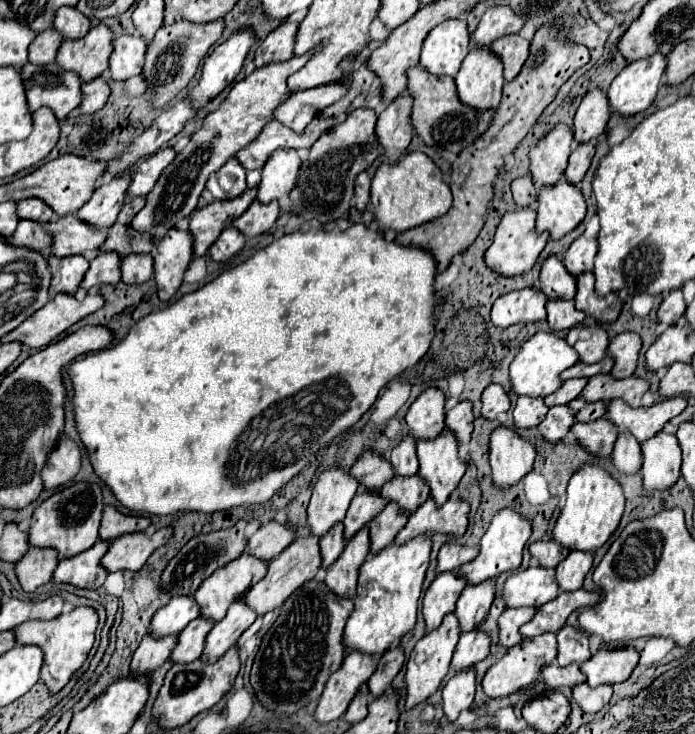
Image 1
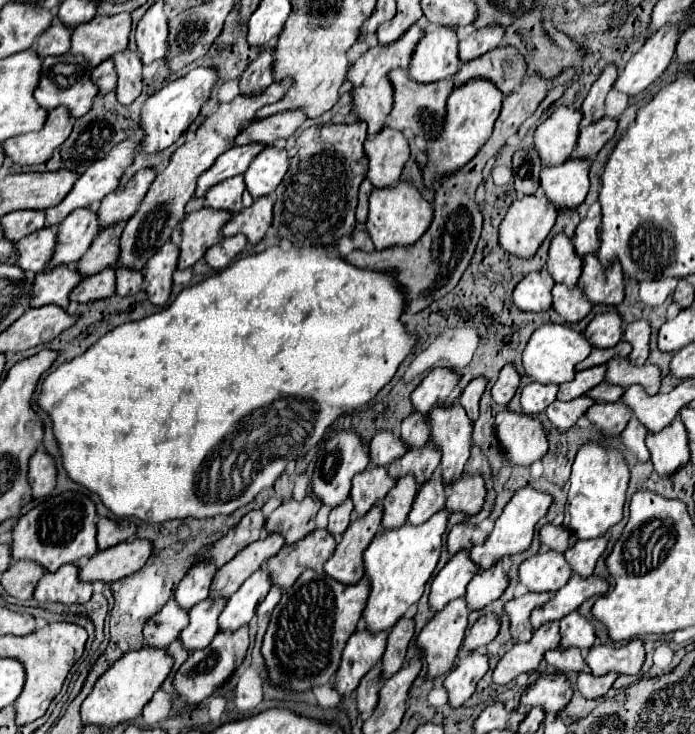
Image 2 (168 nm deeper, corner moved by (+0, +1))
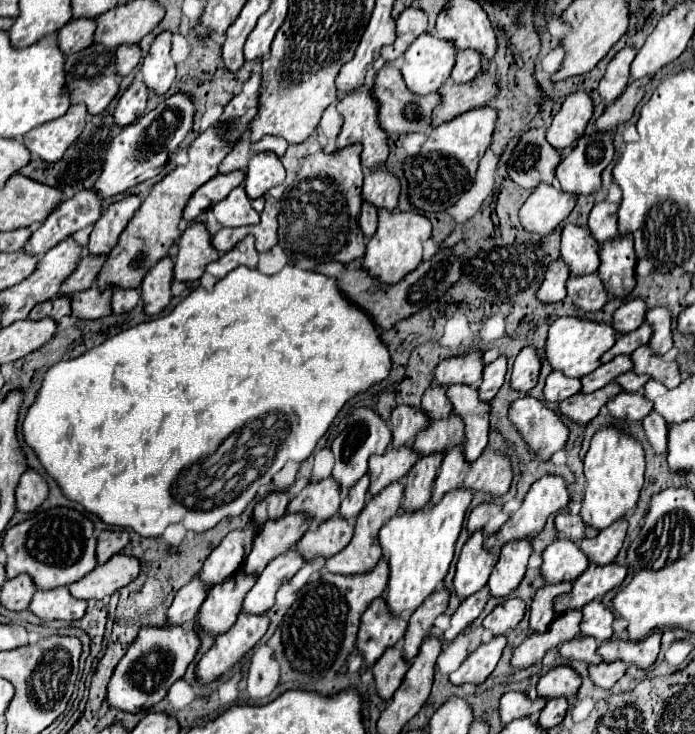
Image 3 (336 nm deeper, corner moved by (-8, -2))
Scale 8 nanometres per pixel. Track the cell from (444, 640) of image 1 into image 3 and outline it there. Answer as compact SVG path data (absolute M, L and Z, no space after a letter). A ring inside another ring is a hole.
M486 588L478 590L478 592L472 594L470 598L466 598L466 600L458 606L458 610L452 614L450 628L444 632L444 640L446 640L446 642L452 642L468 624L472 624L472 622L480 616L480 612L484 610L484 604L488 602L488 598L490 598L490 594L488 594Z

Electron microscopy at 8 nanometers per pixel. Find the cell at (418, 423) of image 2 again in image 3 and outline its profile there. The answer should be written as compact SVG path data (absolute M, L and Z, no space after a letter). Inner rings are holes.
M430 386L426 394L422 396L422 412L430 420L444 420L450 416L452 406L446 398L446 388L442 386Z

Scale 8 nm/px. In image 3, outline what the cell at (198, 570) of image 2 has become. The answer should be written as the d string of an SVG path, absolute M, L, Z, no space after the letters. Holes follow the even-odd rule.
M250 524L248 528L230 532L220 546L212 550L212 554L204 560L204 566L198 574L204 586L216 586L220 582L226 582L244 562L244 558L252 550L252 540L256 536L256 526Z

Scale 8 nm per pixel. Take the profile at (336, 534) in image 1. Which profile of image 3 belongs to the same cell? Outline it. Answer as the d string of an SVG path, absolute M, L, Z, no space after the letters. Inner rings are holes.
M362 476L362 480L358 480L348 494L344 496L342 504L340 504L340 516L346 518L350 524L356 520L356 516L362 512L364 504L366 504L366 490L368 490L368 476Z

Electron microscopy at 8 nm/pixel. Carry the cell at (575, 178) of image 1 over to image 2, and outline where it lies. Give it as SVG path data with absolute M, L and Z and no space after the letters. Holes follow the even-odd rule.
M604 117L600 121L594 121L590 125L586 125L580 131L580 139L578 139L578 147L574 149L576 157L594 157L608 139L612 139L614 131L616 131L618 121L612 117Z

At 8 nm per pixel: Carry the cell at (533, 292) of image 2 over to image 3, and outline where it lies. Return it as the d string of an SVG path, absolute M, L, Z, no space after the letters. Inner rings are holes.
M556 260L548 266L546 270L546 278L540 284L536 298L542 304L554 304L560 302L566 296L566 280L568 280L570 272L566 270L566 264L562 260Z

